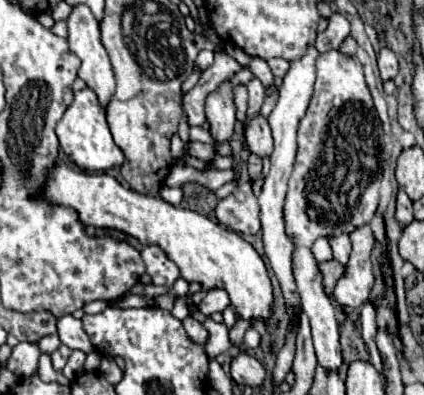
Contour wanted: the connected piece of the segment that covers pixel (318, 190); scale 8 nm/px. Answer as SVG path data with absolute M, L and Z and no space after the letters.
M329 50L325 54L319 54L317 58L317 80L315 90L309 102L309 108L305 116L301 118L299 132L297 132L297 156L289 180L289 192L285 200L285 222L287 222L287 234L293 236L295 242L295 256L293 256L293 274L297 282L297 292L301 296L303 312L309 316L311 332L313 332L313 344L317 352L319 364L327 372L337 372L341 368L341 346L339 346L339 324L335 320L335 306L331 298L323 292L321 274L317 268L317 262L311 254L311 244L319 236L335 236L341 232L351 232L357 226L369 224L373 214L379 206L379 164L383 158L383 130L379 116L375 112L371 94L367 90L363 68L357 58L347 58L339 50Z

